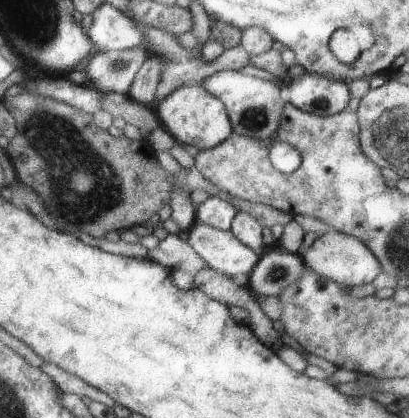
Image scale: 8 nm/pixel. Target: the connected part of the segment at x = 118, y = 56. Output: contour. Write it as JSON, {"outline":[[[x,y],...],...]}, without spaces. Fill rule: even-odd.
{"outline":[[[143,46],[110,52],[96,51],[86,67],[90,81],[104,94],[121,93],[130,98],[137,74],[149,59]]]}

